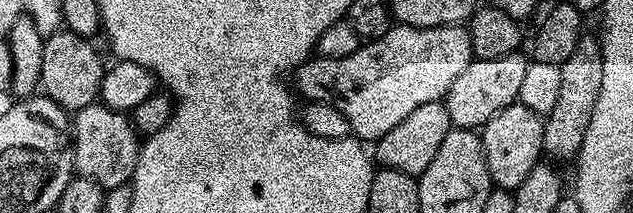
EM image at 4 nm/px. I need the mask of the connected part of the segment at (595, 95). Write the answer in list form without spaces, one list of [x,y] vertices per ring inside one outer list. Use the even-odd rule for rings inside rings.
[[[583,35],[580,43],[576,43],[576,51],[572,51],[562,65],[560,100],[544,117],[542,148],[547,158],[555,157],[550,158],[555,162],[577,158],[584,135],[588,135],[588,123],[592,123],[592,111],[596,111],[596,99],[600,99],[600,83],[604,83],[601,40],[597,36]]]

